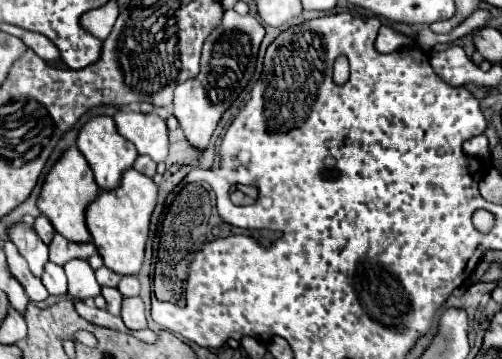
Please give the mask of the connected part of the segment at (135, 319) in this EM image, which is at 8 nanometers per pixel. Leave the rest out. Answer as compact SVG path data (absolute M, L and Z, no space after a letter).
M140 297L124 299L122 303L122 319L128 329L146 329L146 313L144 313L144 303Z

